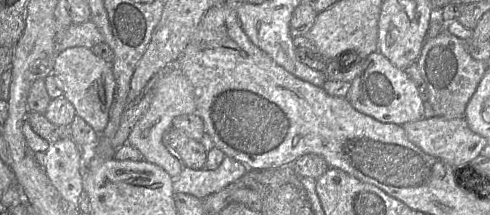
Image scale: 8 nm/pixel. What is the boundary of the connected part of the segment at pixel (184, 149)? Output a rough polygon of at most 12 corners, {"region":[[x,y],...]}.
{"region":[[174,127],[163,142],[184,167],[205,168],[209,142]]}

